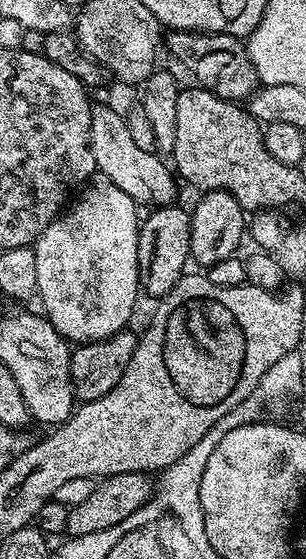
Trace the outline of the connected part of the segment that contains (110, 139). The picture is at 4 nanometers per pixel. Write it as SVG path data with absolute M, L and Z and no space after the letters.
M106 104L92 105L89 140L96 171L113 180L113 184L117 184L121 192L129 192L129 196L136 204L151 202L150 204L155 206L165 206L176 201L177 178L172 167L168 163L167 167L163 163L166 161L158 153L137 148L137 144L133 144L133 136L129 136L127 119L124 115L113 112L113 108L109 108Z

